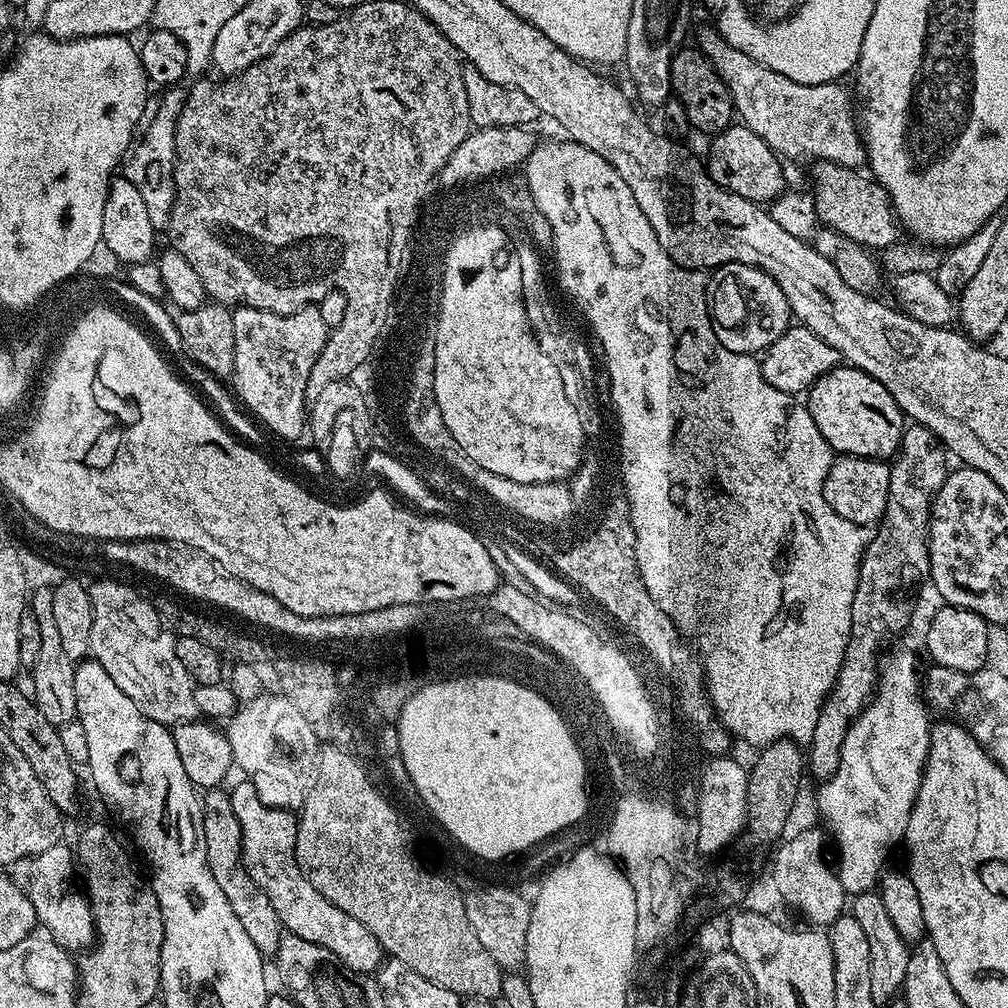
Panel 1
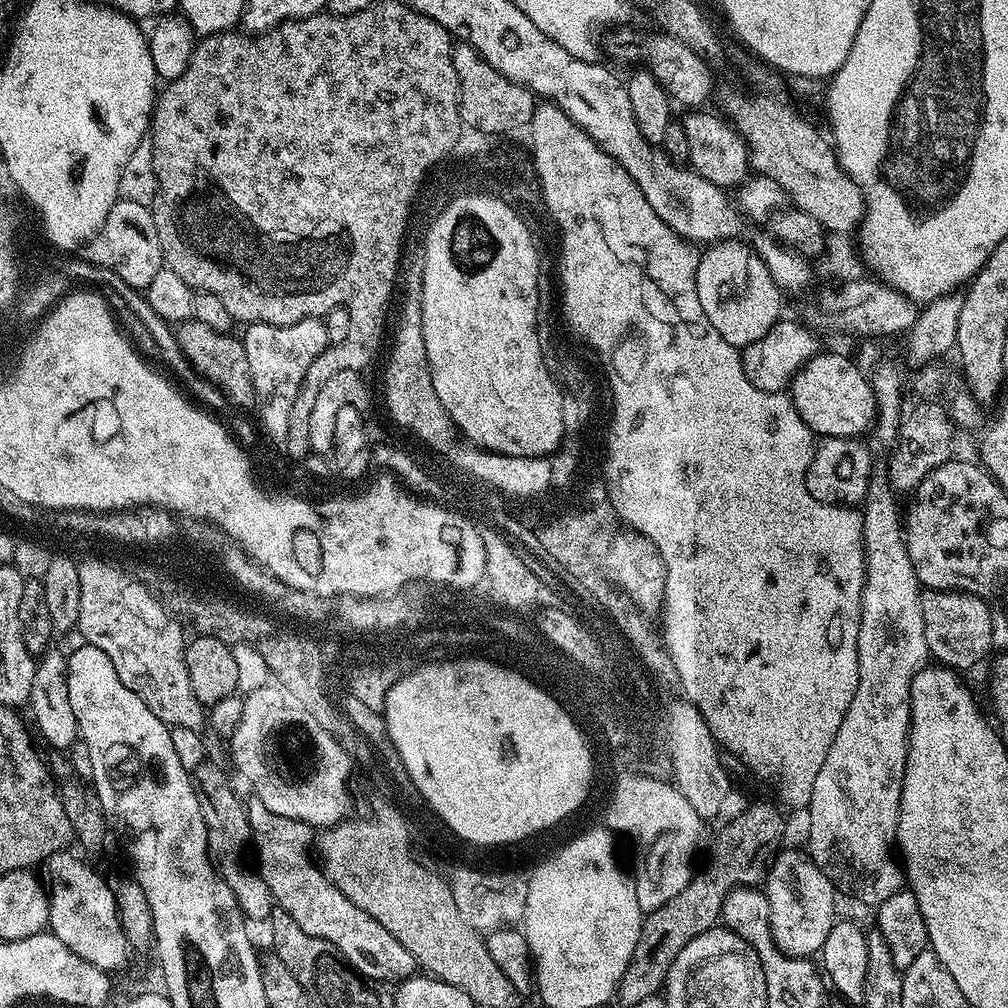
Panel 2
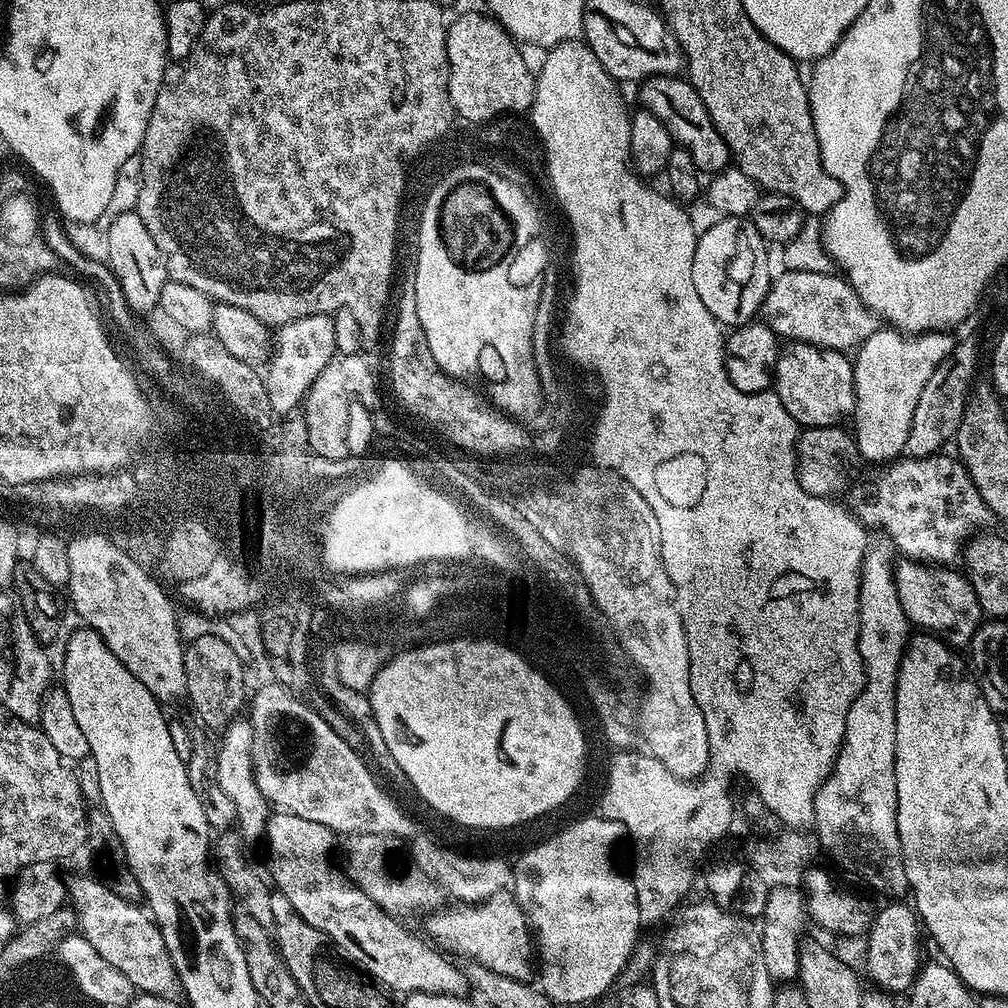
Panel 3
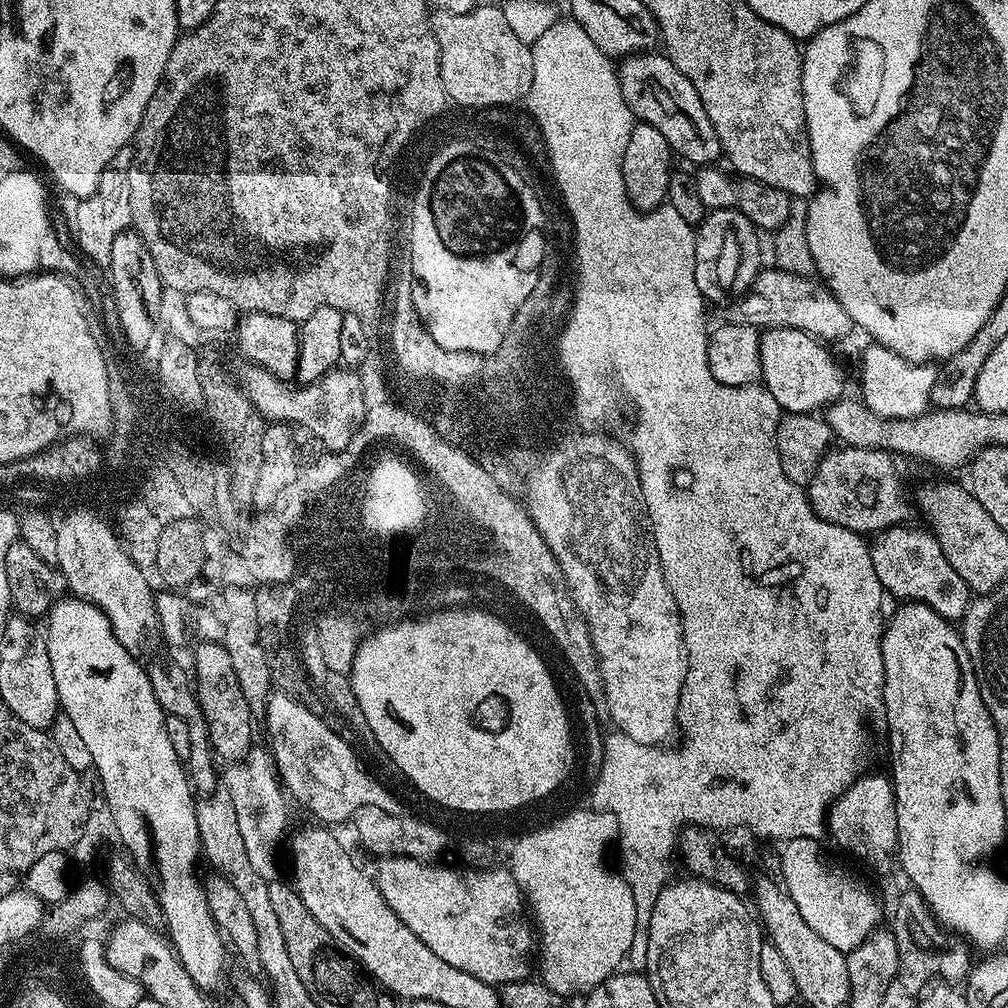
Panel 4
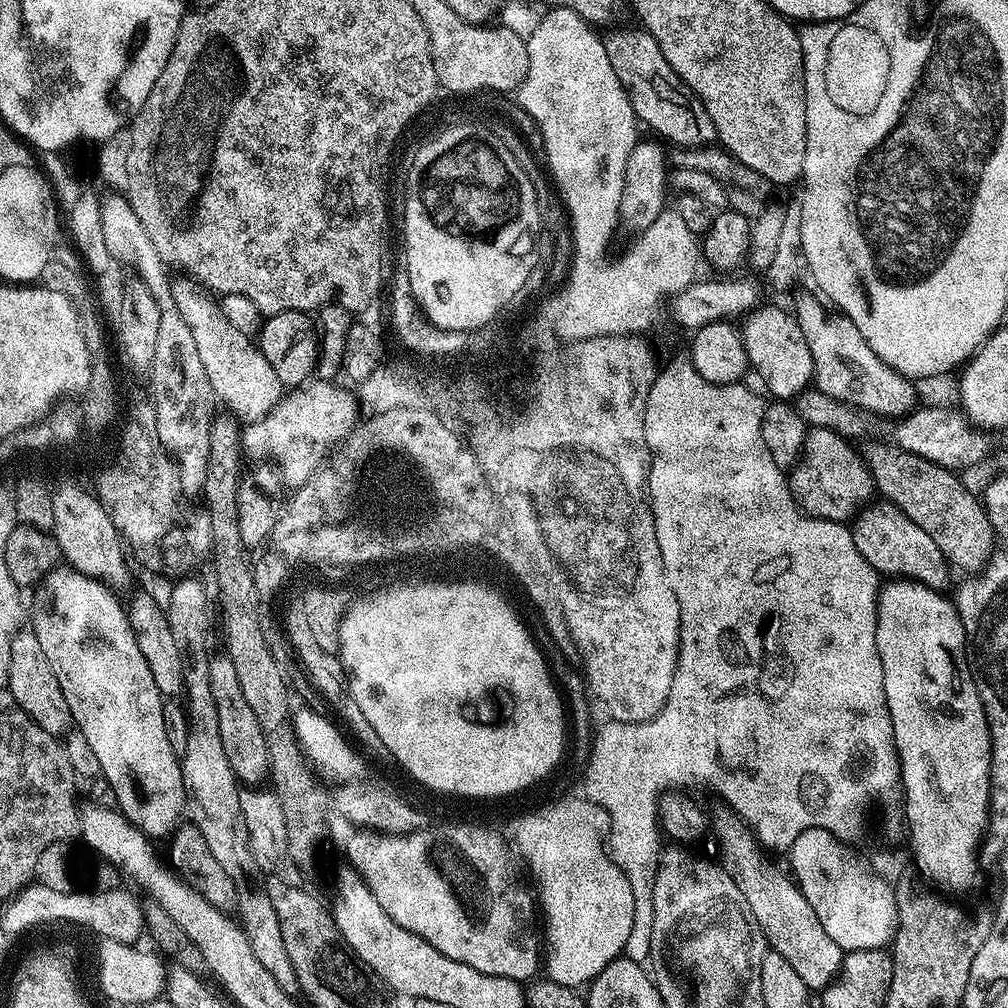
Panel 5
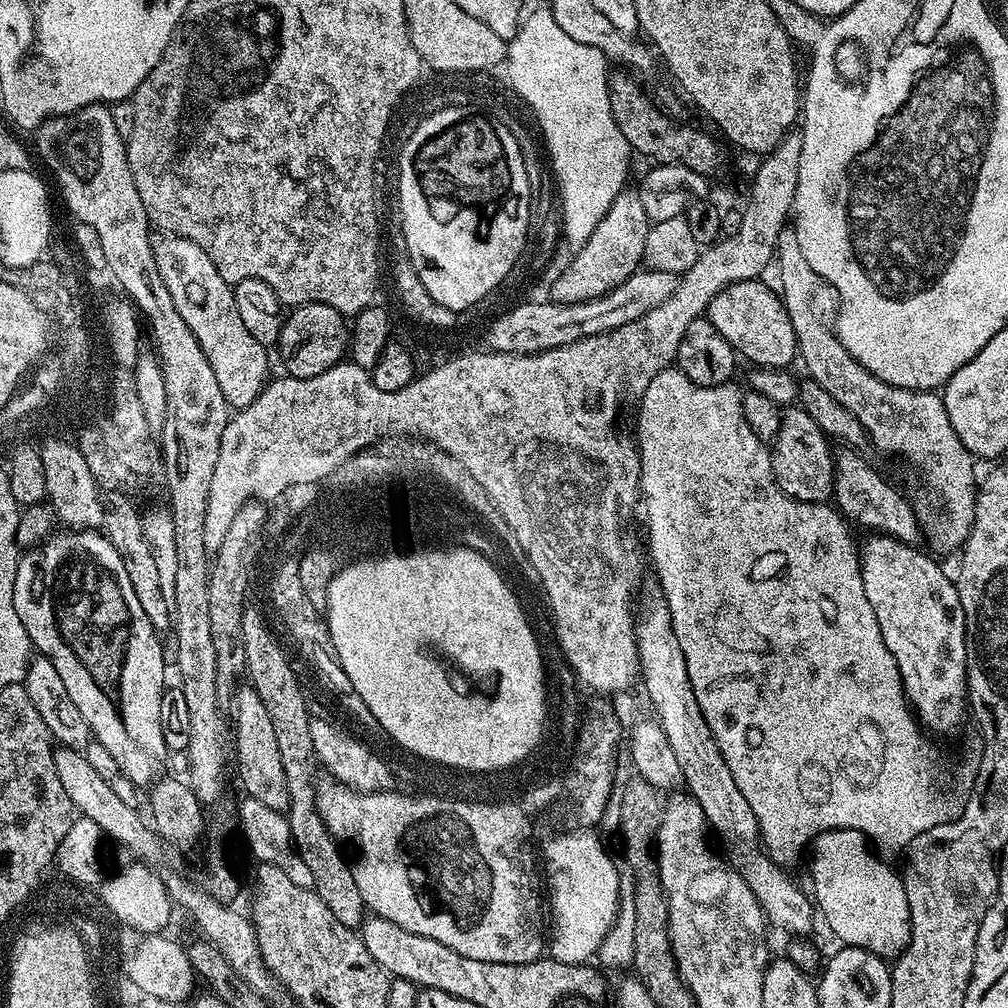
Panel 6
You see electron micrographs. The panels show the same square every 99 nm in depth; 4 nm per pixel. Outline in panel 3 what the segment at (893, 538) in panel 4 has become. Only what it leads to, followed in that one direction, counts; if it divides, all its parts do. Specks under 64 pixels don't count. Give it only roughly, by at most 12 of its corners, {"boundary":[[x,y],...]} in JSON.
{"boundary":[[902,558],[893,572],[909,623],[951,647],[984,611],[961,571]]}

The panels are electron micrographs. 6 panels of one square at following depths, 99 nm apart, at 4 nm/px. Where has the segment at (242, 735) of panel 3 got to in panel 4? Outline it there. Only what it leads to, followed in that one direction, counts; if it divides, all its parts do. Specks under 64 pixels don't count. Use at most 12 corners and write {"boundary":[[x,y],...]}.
{"boundary":[[253,747],[222,772],[254,870],[281,879],[286,789]]}

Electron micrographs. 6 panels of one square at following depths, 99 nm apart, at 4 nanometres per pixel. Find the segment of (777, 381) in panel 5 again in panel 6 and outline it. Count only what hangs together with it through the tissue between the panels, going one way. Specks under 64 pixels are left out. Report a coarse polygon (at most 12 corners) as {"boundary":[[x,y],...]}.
{"boundary":[[760,280],[726,286],[706,319],[752,366],[797,359],[784,301]]}

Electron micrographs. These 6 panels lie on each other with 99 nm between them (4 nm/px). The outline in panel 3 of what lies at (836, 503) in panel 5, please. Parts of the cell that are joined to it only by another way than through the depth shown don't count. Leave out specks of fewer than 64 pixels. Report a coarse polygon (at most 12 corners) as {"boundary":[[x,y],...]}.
{"boundary":[[955,455],[897,458],[850,511],[952,566],[994,517]]}

